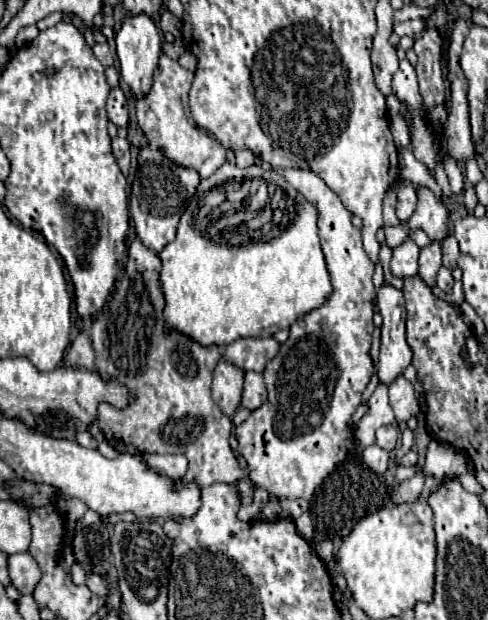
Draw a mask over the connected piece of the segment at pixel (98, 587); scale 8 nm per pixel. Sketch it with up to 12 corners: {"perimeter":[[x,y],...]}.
{"perimeter":[[86,575],[86,587],[98,597],[108,595],[100,575]]}

